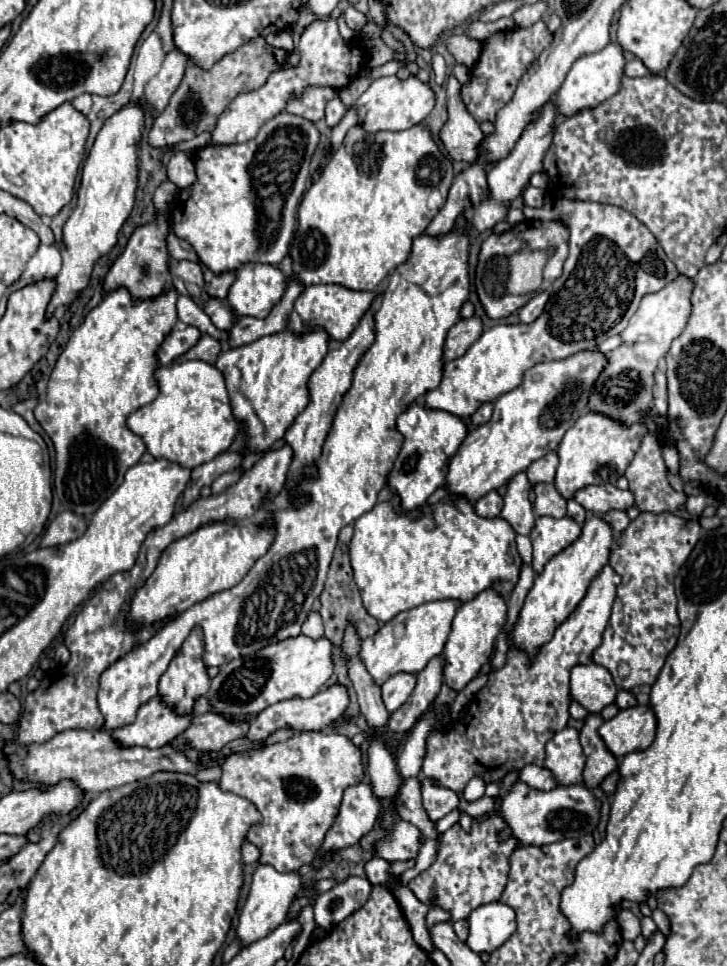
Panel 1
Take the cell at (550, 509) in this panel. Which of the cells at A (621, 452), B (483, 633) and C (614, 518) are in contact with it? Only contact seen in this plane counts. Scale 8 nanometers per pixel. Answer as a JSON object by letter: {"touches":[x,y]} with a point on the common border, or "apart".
{"A":{"touches":[559,492]},"B":"apart","C":"apart"}

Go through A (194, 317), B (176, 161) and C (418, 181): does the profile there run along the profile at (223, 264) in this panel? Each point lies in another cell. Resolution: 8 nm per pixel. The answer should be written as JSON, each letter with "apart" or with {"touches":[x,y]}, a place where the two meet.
{"A":"apart","B":{"touches":[195,173]},"C":{"touches":[297,218]}}

